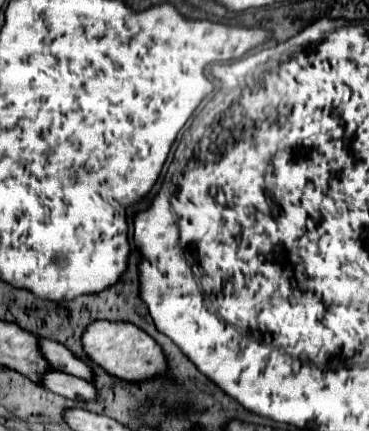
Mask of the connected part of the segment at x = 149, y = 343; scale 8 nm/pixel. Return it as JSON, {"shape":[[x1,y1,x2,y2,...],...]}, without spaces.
{"shape":[[95,321,83,333,83,345,85,345,85,353,95,363,99,363,111,375,115,375,119,379,125,379,125,381,143,383,143,381,147,381,151,377,169,373,163,349,145,331,141,331,133,323]]}

